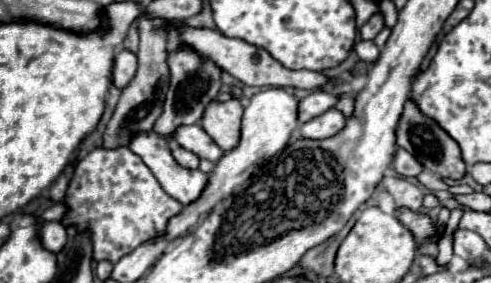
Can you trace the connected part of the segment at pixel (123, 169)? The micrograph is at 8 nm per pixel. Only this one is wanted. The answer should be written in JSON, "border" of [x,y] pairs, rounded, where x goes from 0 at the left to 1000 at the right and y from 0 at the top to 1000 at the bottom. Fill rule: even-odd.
{"border":[[[196,523],[167,558],[138,657],[134,728],[138,756],[126,792],[155,792],[159,813],[187,813],[191,919],[224,919],[228,933],[285,862],[338,827],[342,777],[375,742],[363,707],[330,671],[305,594],[265,523]]]}

